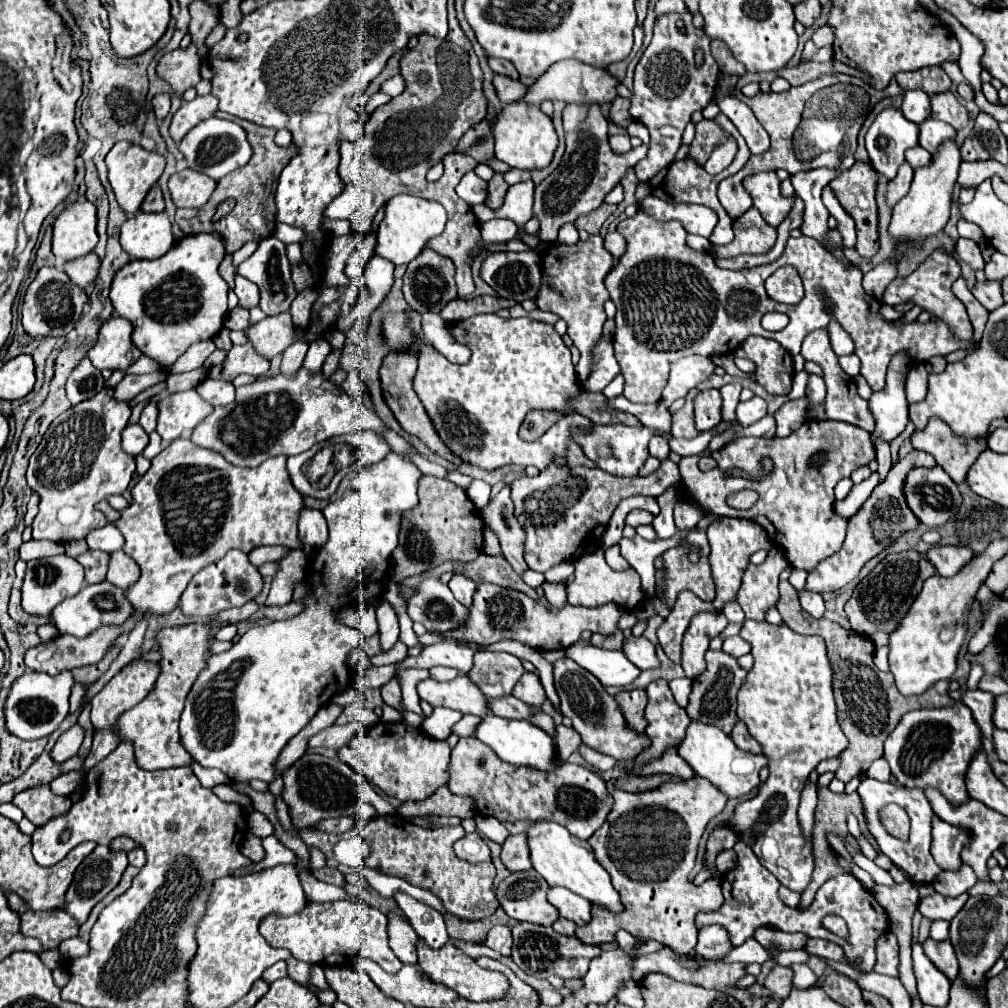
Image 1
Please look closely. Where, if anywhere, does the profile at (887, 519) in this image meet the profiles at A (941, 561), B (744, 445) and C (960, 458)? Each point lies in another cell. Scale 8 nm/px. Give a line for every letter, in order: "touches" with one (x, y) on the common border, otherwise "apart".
A: apart
B: touches (836, 551)
C: touches (929, 453)

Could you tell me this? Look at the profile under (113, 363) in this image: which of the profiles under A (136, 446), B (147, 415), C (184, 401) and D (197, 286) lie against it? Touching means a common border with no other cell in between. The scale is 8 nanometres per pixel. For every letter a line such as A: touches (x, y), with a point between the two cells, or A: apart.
A: apart
B: apart
C: apart
D: touches (132, 331)

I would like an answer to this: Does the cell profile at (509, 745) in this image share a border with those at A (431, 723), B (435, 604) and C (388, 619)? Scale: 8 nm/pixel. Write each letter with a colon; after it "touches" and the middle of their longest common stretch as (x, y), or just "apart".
A: apart
B: apart
C: apart

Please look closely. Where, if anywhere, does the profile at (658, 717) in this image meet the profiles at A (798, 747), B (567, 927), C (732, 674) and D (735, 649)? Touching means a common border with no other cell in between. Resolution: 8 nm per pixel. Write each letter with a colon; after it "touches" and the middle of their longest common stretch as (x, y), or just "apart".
A: apart
B: apart
C: touches (687, 713)
D: apart

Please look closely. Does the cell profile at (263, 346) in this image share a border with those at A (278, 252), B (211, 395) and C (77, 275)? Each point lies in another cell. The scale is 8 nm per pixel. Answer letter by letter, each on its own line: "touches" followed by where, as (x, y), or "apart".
A: touches (277, 314)
B: apart
C: apart

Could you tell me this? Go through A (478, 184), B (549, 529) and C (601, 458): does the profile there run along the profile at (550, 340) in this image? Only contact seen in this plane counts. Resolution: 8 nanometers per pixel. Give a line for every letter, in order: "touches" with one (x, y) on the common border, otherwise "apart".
A: apart
B: touches (548, 467)
C: touches (589, 432)

